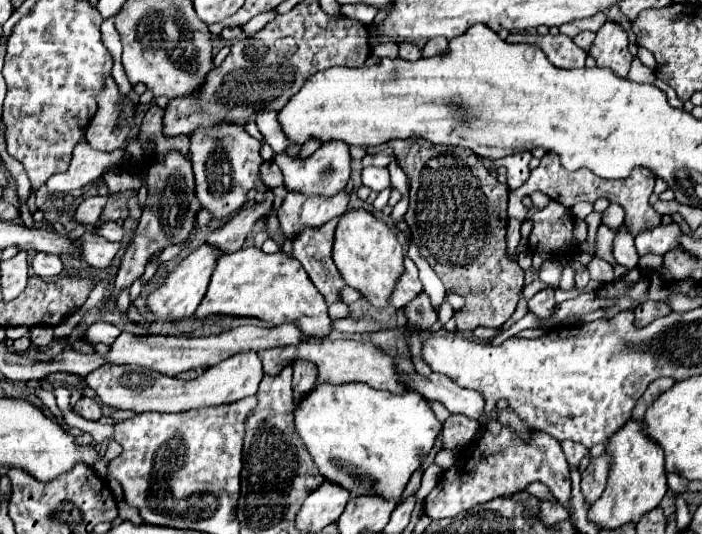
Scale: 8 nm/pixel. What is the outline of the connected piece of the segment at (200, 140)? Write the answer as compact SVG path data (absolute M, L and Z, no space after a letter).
M229 123L213 129L195 129L191 133L195 197L215 219L229 219L239 213L247 201L247 193L255 187L263 187L259 177L259 169L263 165L259 149L261 143L257 139L253 139L243 127Z

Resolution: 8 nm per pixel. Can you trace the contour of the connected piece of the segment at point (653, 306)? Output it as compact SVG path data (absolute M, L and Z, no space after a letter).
M647 301L647 303L641 303L637 309L635 309L635 325L637 327L643 327L659 317L665 317L669 315L671 309L667 303L657 303L657 301Z

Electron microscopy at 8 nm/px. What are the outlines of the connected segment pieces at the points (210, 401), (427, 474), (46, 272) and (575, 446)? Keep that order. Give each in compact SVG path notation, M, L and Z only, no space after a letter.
M241 351L239 355L231 355L229 359L217 363L215 367L209 367L203 375L183 381L179 377L167 377L157 371L149 371L135 365L105 365L95 369L91 375L87 375L87 385L95 389L99 399L115 409L131 409L135 413L145 411L187 411L195 407L205 405L223 405L223 403L235 403L243 397L255 395L259 381L263 377L261 361L257 359L255 351Z
M435 463L431 464L423 473L419 490L415 494L417 502L423 501L437 485L442 475L442 470Z
M37 253L33 263L31 263L31 269L37 277L43 277L43 279L49 279L49 277L55 277L63 271L63 263L59 257L55 255L43 255L43 253Z
M571 440L561 442L561 447L566 456L567 462L573 467L579 467L579 461L587 455L587 447L583 447L581 443L571 443Z

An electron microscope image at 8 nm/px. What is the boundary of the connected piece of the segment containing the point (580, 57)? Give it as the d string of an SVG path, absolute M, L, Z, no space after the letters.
M509 33L509 43L533 43L539 45L547 59L557 67L583 67L587 53L573 43L567 35L531 35L531 33Z

